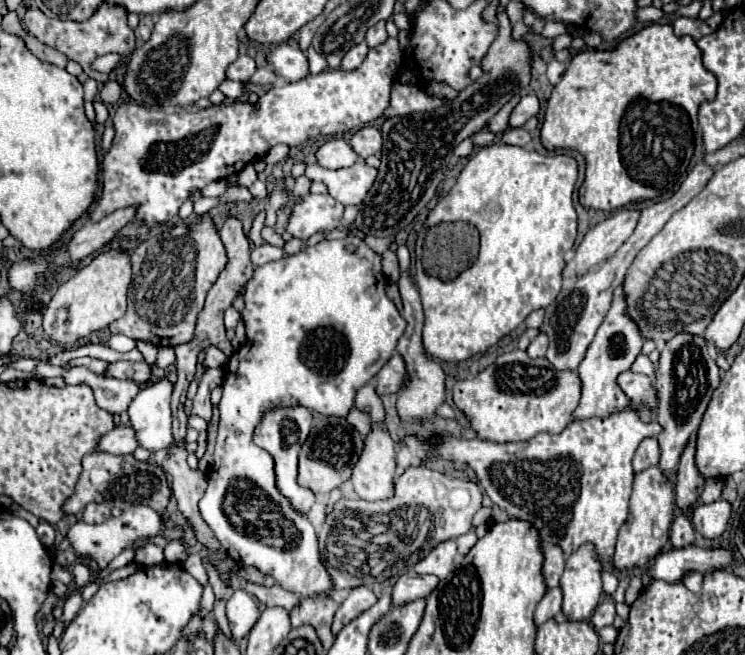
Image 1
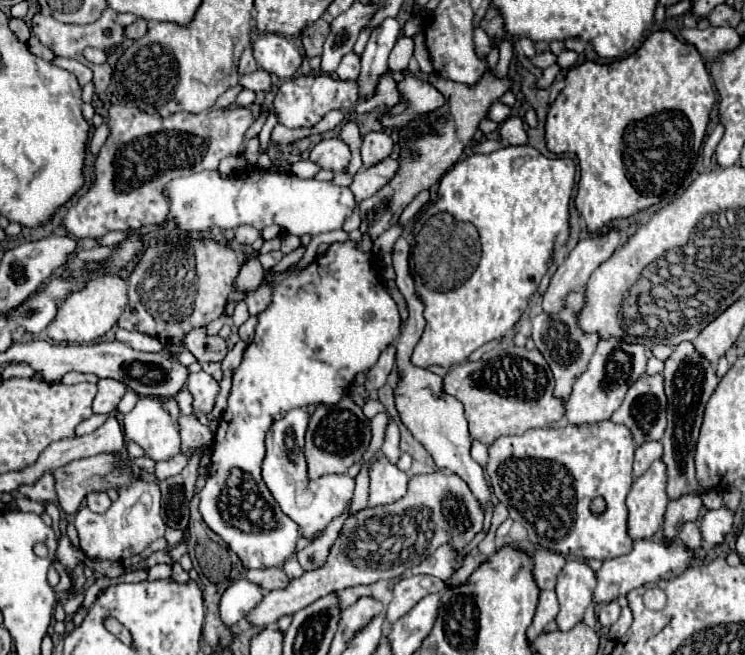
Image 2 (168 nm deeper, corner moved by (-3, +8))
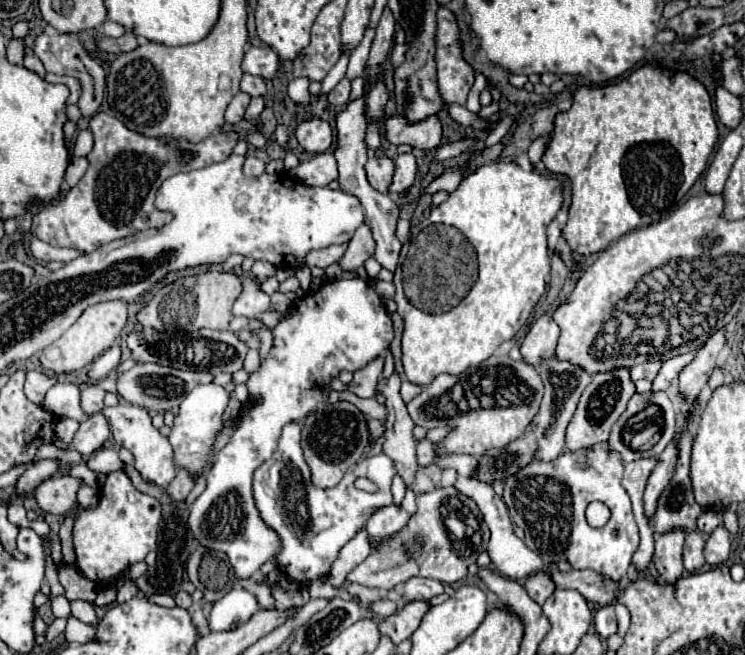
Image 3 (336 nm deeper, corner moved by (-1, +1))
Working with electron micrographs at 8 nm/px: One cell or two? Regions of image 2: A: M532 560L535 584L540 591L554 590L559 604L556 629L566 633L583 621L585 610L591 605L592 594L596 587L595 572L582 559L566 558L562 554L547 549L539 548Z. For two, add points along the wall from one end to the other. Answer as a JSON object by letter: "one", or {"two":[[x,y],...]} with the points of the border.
{"A":{"two":[[568,558],[558,572],[554,589]]}}

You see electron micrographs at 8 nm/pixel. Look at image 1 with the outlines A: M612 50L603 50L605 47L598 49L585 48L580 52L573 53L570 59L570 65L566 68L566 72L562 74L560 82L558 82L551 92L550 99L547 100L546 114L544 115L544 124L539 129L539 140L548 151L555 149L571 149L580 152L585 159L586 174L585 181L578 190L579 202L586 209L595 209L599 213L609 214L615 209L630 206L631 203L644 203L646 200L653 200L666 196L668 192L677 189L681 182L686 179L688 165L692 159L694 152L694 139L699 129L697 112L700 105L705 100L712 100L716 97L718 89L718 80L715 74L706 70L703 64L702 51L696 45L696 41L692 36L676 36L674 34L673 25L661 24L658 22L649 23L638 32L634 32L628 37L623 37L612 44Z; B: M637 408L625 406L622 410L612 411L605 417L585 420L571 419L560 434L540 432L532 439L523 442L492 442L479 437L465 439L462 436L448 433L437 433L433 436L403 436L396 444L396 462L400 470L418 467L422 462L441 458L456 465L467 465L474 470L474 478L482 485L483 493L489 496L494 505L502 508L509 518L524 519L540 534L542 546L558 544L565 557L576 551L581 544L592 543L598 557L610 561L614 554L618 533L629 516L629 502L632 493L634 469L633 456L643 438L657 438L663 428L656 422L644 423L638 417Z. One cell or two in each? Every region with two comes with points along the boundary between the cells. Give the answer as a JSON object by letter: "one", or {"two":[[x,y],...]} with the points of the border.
{"A":"one","B":"one"}

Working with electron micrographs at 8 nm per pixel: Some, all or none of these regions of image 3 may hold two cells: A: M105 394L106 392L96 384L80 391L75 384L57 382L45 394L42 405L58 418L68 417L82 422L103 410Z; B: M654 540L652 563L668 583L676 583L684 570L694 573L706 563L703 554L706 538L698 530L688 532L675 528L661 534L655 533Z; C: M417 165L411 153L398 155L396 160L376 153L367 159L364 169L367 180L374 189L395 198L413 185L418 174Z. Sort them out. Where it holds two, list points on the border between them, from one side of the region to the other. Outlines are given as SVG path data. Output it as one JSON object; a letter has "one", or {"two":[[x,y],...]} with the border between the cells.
{"A":{"two":[[80,391],[79,406],[85,413],[90,415]]},"B":{"two":[[688,532],[685,536],[681,552],[684,569]]},"C":{"two":[[394,160],[392,177],[387,187],[388,193]]}}

